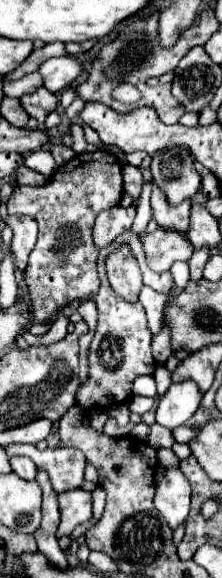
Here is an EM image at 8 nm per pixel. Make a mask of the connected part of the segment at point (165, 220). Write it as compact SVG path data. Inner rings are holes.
M153 182L151 206L153 206L153 220L155 220L159 226L163 226L163 228L177 228L177 230L181 230L181 232L187 232L191 200L185 198L181 204L173 206L173 204L169 204L165 192L163 192L161 188L157 188L157 184Z

